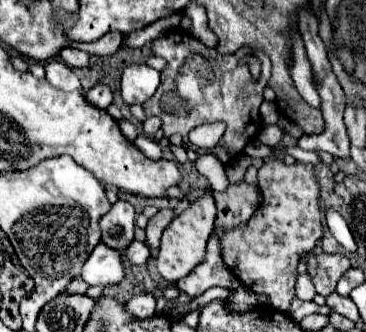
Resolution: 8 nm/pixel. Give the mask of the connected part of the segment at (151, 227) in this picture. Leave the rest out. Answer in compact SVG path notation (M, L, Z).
M161 209L155 217L151 217L151 219L149 219L149 223L147 223L147 227L145 227L149 249L159 249L161 233L165 231L165 227L167 227L173 219L175 219L173 209Z

